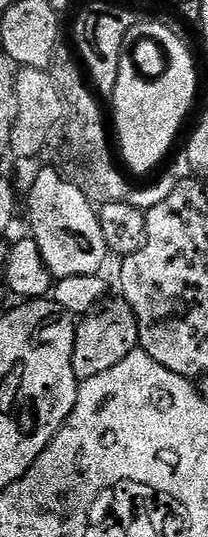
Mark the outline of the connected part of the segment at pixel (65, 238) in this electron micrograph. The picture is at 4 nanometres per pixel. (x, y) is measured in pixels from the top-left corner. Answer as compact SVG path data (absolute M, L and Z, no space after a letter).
M56 168L38 171L28 190L28 218L32 221L30 234L36 239L42 260L53 279L100 274L104 261L109 261L100 216L95 209L68 210L65 214L48 214L44 218L44 206L84 206L89 202L88 197L65 180Z

